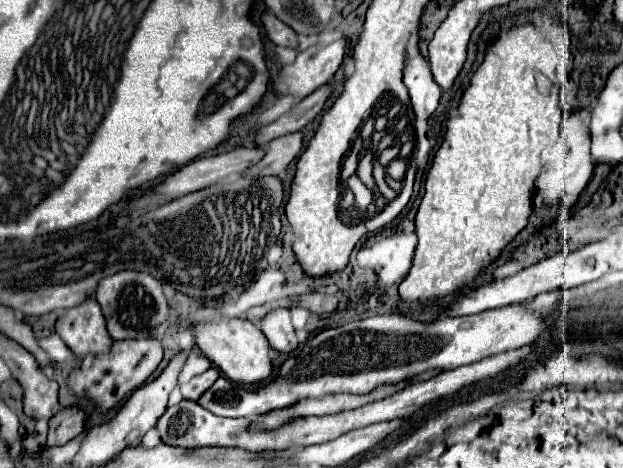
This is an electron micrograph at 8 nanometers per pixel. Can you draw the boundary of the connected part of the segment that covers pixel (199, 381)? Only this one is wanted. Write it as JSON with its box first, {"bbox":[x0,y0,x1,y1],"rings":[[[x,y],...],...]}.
{"bbox":[181,368,219,400],"rings":[[[209,368],[207,372],[191,378],[187,384],[181,384],[181,394],[185,400],[199,400],[199,396],[215,384],[215,380],[219,378],[219,370],[217,368]]]}

